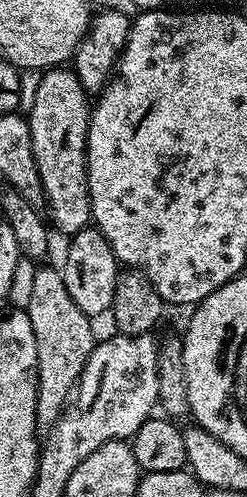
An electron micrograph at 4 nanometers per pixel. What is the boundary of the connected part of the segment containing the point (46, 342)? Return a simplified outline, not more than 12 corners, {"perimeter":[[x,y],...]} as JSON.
{"perimeter":[[56,265],[37,266],[37,429],[68,406],[95,345]]}

